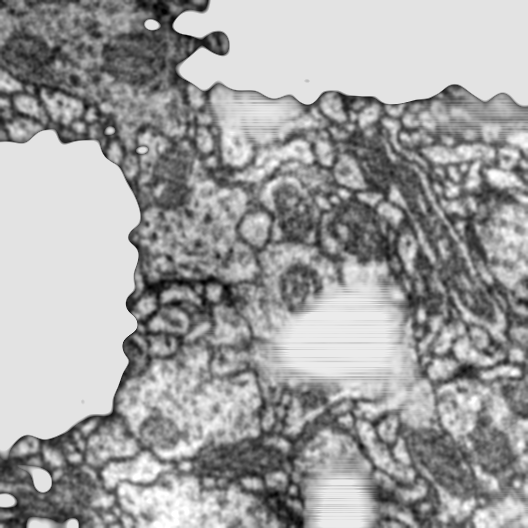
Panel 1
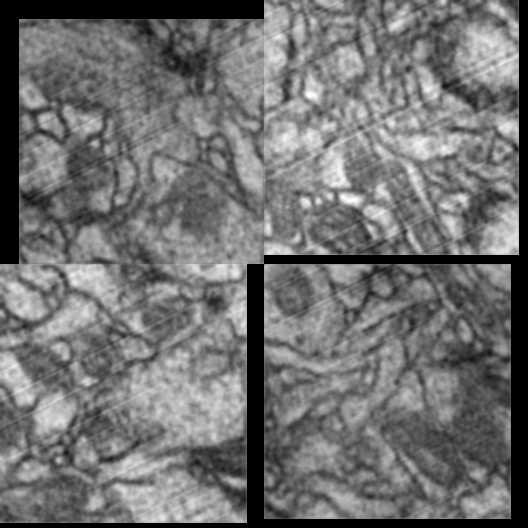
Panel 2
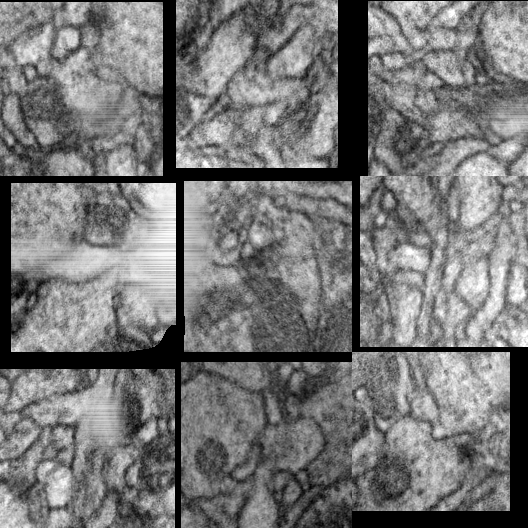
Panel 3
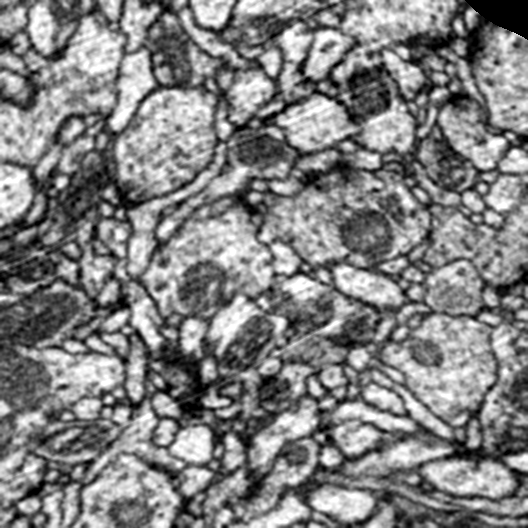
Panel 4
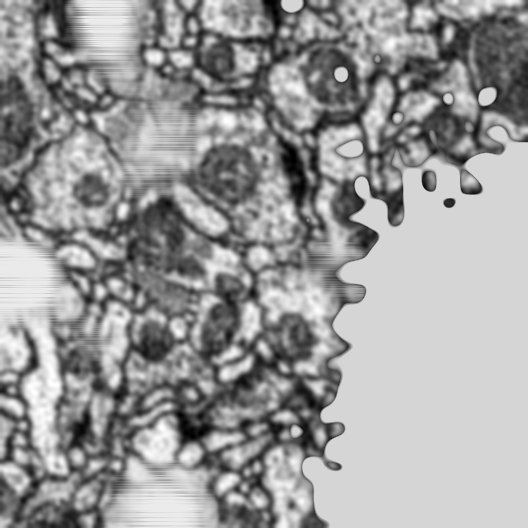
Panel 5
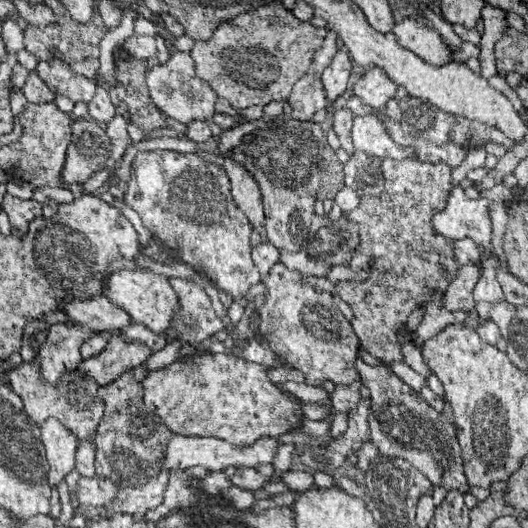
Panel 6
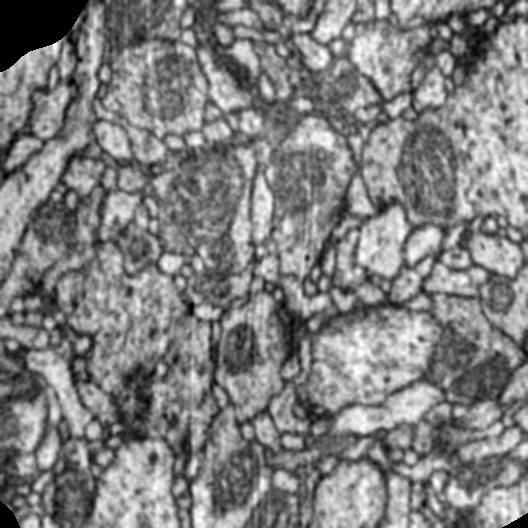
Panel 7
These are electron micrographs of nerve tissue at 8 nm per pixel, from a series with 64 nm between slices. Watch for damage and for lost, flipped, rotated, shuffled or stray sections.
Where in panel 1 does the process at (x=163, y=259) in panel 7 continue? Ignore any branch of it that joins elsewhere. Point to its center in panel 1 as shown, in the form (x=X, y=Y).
(x=371, y=198)

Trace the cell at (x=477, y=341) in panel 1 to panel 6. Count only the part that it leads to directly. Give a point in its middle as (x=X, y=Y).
(x=487, y=332)

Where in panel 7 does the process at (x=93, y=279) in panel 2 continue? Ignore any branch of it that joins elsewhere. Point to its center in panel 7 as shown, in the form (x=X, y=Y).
(x=381, y=250)

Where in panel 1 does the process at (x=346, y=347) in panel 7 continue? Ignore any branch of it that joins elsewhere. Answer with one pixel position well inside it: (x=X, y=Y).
(x=176, y=407)

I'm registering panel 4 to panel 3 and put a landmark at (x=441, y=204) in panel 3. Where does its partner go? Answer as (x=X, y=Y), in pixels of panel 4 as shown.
(x=449, y=502)

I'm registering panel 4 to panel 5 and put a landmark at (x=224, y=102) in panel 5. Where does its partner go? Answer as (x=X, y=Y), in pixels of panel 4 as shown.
(x=419, y=198)

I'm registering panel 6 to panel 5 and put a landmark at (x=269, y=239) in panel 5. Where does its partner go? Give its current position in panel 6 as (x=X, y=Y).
(x=244, y=256)

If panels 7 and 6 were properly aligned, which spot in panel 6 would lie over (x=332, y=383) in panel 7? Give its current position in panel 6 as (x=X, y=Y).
(x=264, y=406)

